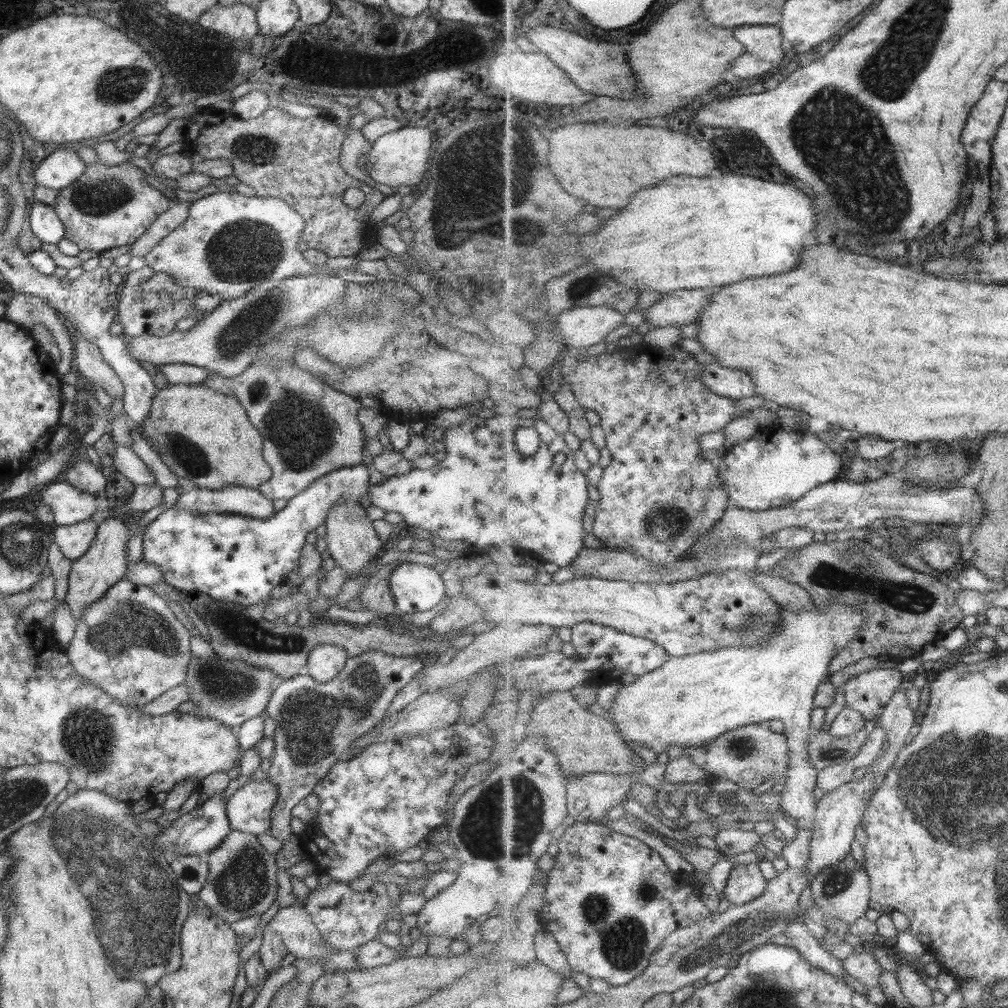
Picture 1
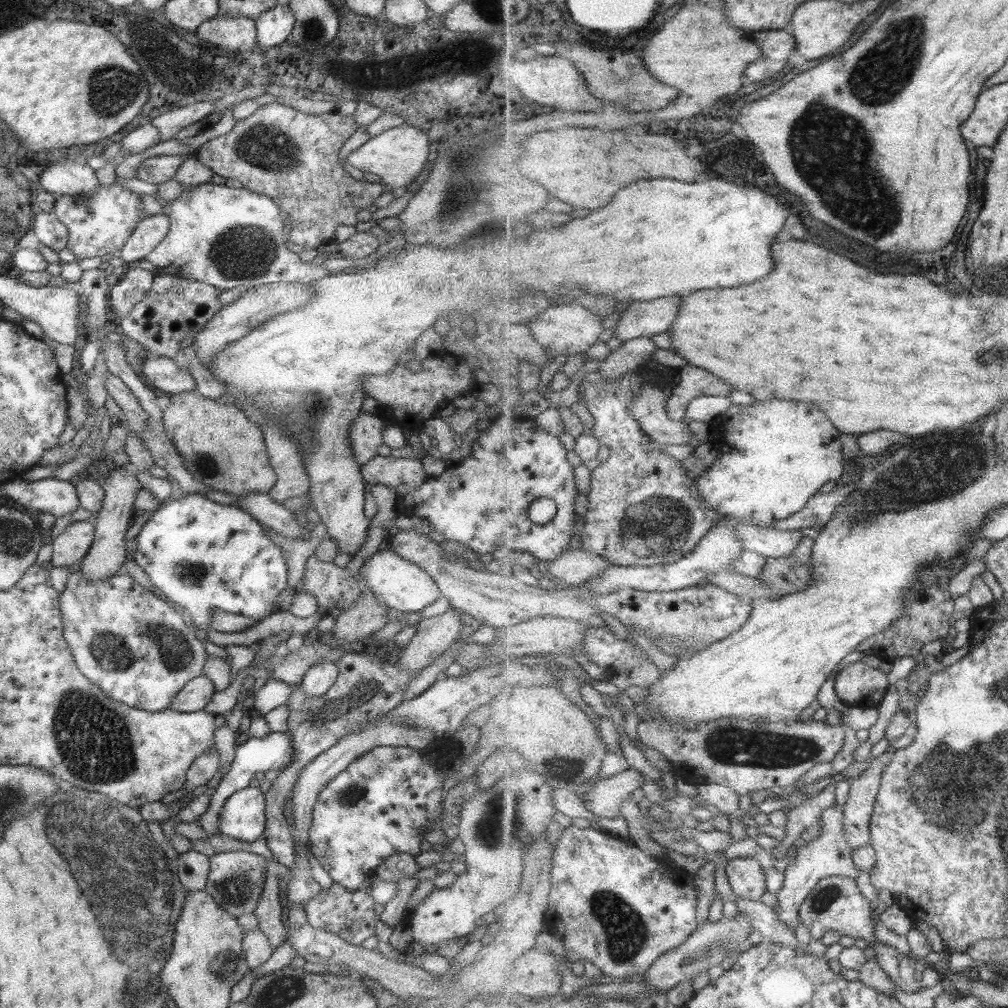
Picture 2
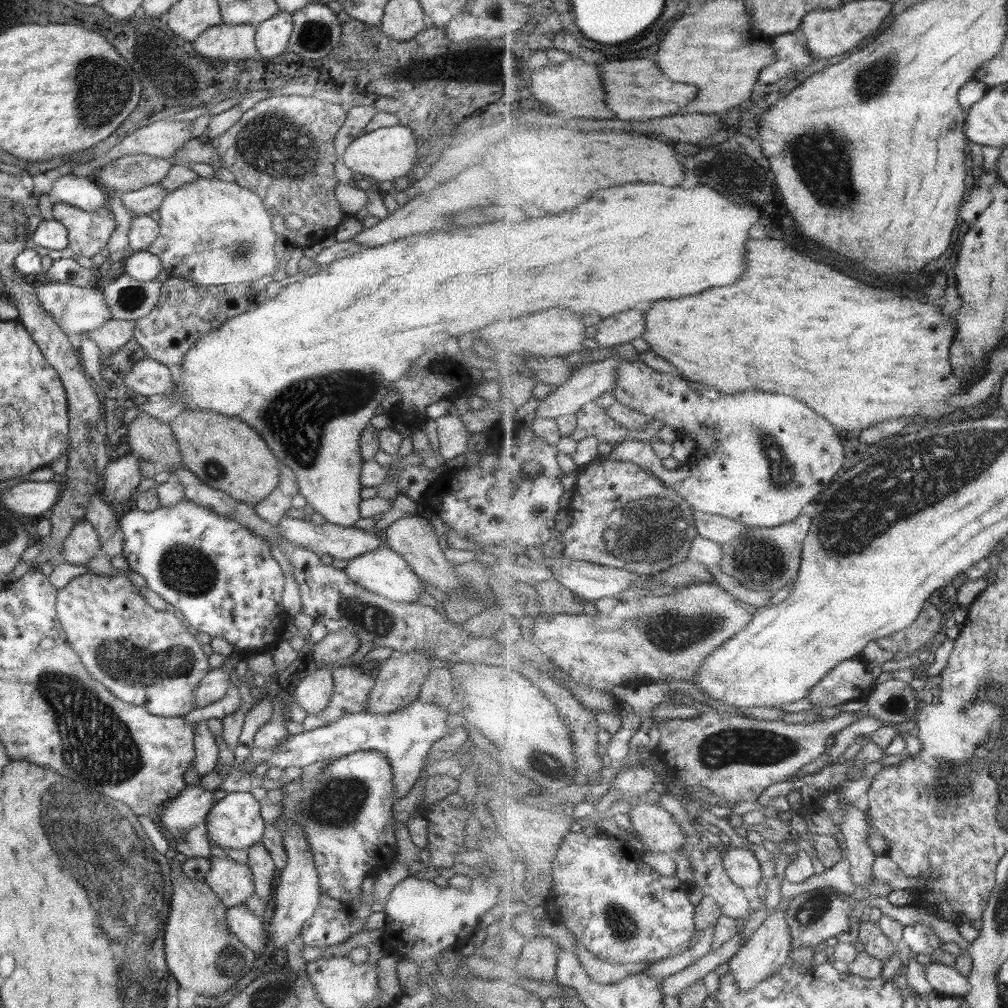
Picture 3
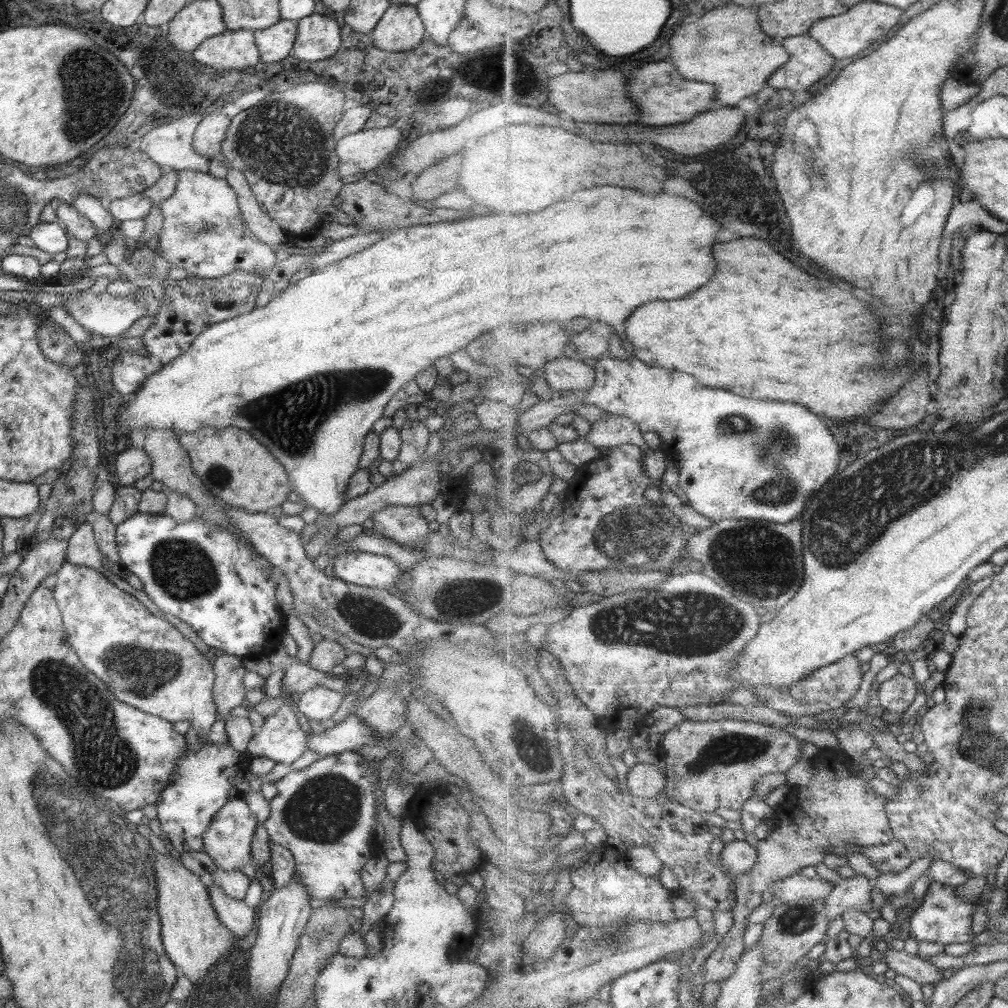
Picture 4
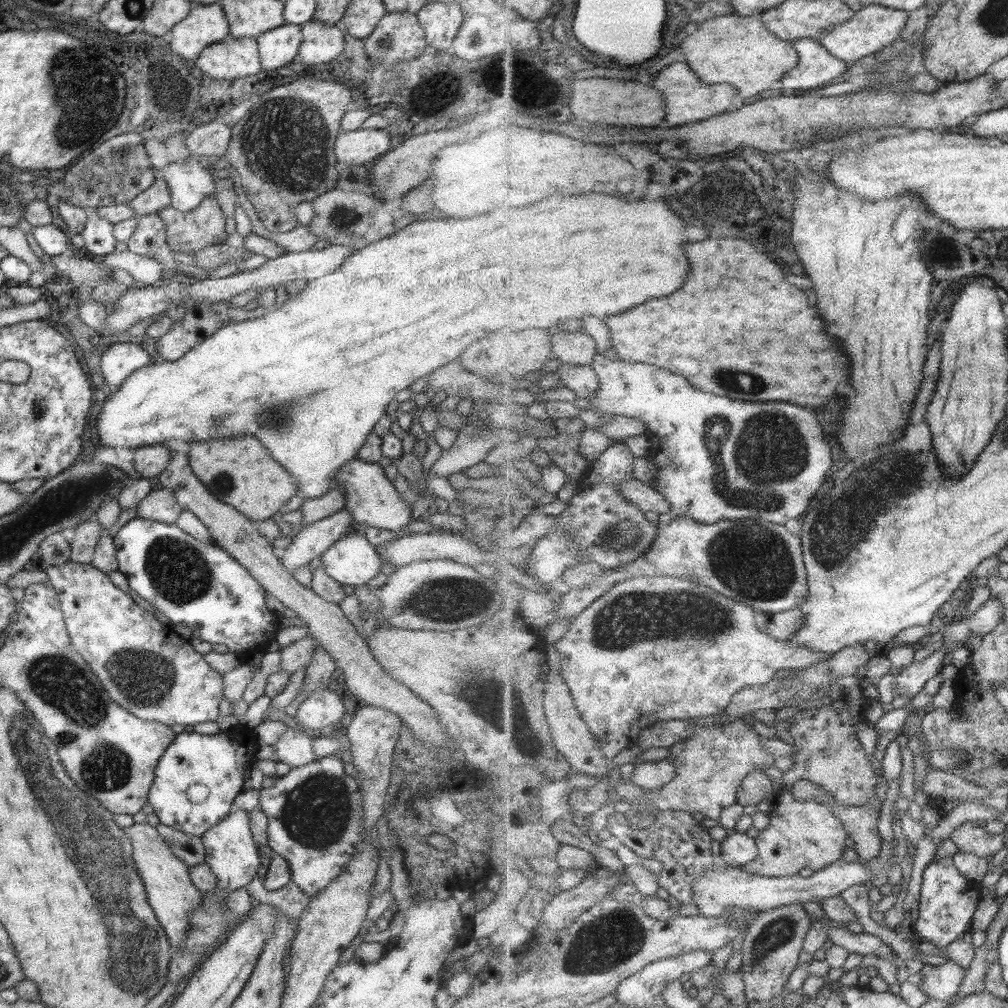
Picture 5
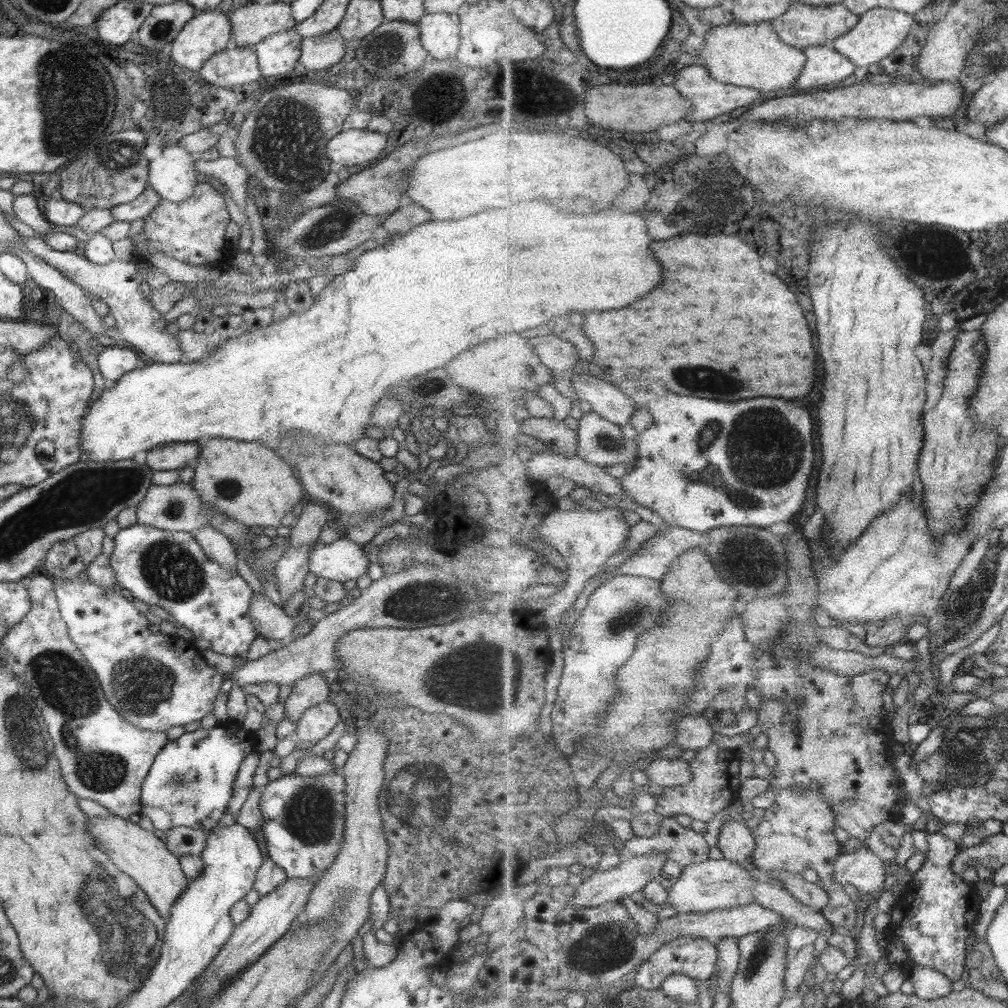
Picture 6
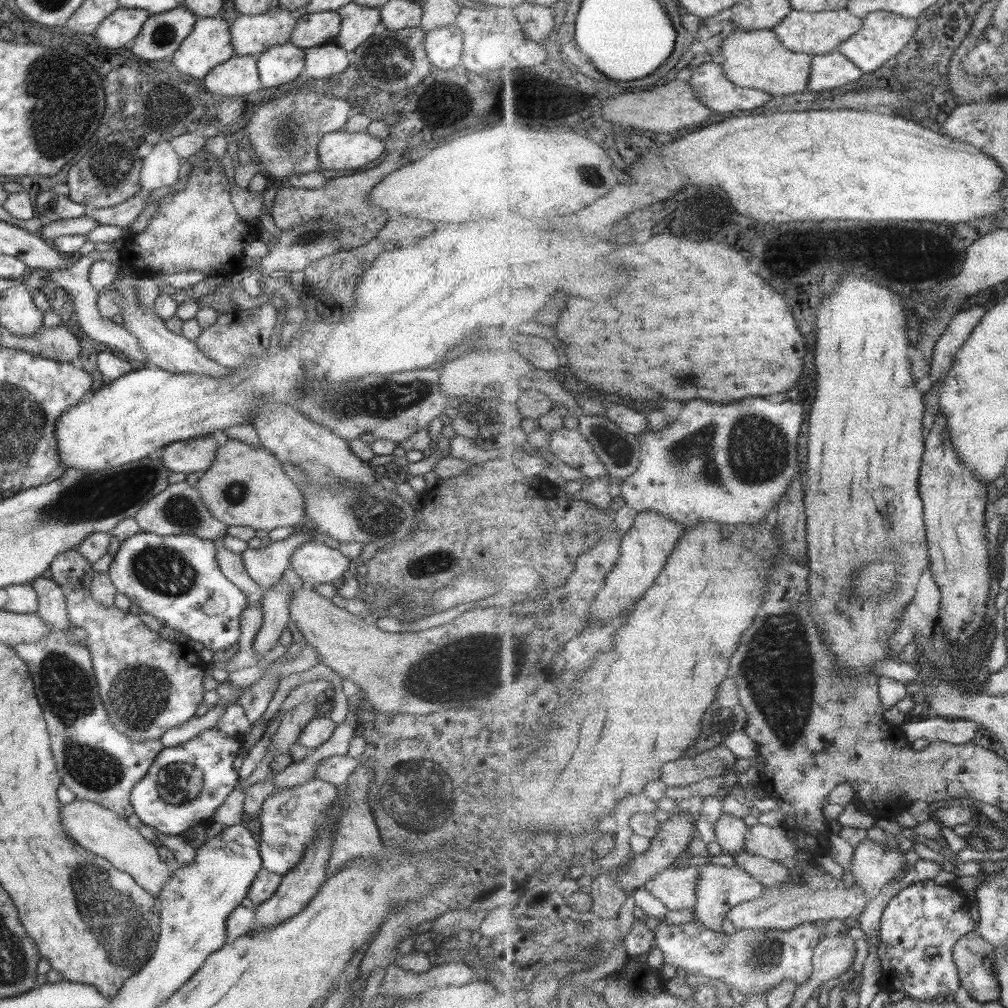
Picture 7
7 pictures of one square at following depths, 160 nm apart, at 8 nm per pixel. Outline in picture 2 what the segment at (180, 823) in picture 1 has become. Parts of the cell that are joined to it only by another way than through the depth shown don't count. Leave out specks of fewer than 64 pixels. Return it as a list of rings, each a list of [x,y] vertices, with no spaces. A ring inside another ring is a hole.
[[[270,732],[263,738],[248,737],[235,745],[235,756],[231,759],[230,768],[225,773],[211,795],[207,810],[201,815],[200,822],[207,837],[217,834],[217,817],[225,799],[234,792],[245,788],[249,780],[254,778],[255,772],[267,772],[267,770],[283,770],[293,761],[294,744],[292,736],[287,732]]]

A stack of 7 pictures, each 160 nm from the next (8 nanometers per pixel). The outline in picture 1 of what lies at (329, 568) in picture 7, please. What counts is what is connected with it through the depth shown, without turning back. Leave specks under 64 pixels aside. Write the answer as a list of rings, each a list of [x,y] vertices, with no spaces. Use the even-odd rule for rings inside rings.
[[[397,563],[388,576],[388,587],[397,613],[413,615],[431,610],[444,597],[437,571],[420,563]]]

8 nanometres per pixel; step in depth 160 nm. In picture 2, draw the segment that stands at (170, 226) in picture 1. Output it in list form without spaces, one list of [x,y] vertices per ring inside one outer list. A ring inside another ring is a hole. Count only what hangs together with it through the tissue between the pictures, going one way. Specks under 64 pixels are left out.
[[[155,212],[154,215],[141,218],[123,243],[121,251],[117,252],[117,256],[126,266],[135,265],[138,260],[149,254],[158,242],[161,242],[168,230],[169,221],[166,215]]]

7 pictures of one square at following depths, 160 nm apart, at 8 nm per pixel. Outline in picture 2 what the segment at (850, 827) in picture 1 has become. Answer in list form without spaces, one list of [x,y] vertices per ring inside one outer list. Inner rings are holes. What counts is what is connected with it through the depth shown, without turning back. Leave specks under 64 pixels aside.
[[[835,803],[823,812],[821,822],[824,828],[821,836],[797,850],[795,862],[786,867],[783,885],[777,892],[776,913],[779,920],[792,928],[799,926],[801,905],[820,880],[833,875],[843,875],[853,879],[859,876],[859,869],[855,868],[855,864],[853,864],[853,856],[851,855],[853,850],[844,833],[844,808]]]

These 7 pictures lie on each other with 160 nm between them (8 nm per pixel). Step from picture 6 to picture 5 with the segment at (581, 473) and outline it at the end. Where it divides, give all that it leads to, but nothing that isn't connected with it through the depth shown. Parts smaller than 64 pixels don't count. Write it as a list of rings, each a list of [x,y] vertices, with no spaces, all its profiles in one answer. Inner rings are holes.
[[[633,479],[625,482],[621,486],[621,495],[641,511],[652,511],[657,514],[672,513],[671,503],[667,501],[667,497],[663,497],[659,491],[653,489],[653,486],[641,480]]]

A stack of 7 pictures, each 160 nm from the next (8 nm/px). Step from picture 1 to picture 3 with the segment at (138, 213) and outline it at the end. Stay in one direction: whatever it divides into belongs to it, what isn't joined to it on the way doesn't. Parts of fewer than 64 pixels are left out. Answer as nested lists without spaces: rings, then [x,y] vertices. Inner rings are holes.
[[[53,202],[53,219],[66,228],[68,247],[73,254],[90,258],[104,248],[114,229],[114,220],[109,210],[102,206],[99,210],[85,212],[63,202]]]

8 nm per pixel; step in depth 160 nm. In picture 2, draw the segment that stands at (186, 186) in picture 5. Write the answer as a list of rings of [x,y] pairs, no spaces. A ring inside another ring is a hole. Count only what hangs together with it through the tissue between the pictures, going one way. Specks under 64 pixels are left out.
[[[211,182],[184,188],[169,205],[167,220],[169,230],[142,259],[157,269],[157,274],[169,274],[196,278],[220,291],[239,285],[256,287],[279,282],[312,283],[330,275],[321,265],[313,267],[297,257],[297,250],[289,246],[286,239],[287,223],[279,217],[280,208],[269,197],[242,188],[216,185]]]

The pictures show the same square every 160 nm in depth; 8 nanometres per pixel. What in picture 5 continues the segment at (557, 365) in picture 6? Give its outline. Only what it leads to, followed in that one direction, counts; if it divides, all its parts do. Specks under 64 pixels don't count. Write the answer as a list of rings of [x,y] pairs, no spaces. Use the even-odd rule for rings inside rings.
[[[560,333],[552,338],[553,365],[592,365],[597,352],[597,342],[587,334]]]

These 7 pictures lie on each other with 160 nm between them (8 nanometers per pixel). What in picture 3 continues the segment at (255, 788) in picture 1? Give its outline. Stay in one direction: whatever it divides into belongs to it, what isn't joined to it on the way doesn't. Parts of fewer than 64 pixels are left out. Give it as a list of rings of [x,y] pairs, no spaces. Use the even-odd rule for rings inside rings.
[[[250,791],[227,793],[214,803],[206,816],[206,835],[209,842],[217,848],[231,848],[231,850],[244,850],[260,842],[264,822],[259,809],[260,804],[251,796]]]

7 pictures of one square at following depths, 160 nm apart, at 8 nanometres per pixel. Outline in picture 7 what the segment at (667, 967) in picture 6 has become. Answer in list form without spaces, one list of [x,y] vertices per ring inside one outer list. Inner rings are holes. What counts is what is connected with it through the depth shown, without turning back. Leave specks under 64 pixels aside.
[[[837,919],[829,922],[827,928],[819,927],[816,922],[810,922],[789,930],[736,929],[733,934],[730,934],[730,937],[724,937],[723,933],[711,930],[699,920],[693,920],[685,924],[667,924],[666,921],[663,921],[661,926],[654,931],[657,934],[655,944],[663,953],[663,960],[657,971],[662,972],[664,964],[670,964],[675,968],[682,969],[688,976],[698,975],[717,979],[729,988],[735,988],[741,995],[747,996],[751,993],[769,992],[785,981],[795,981],[799,985],[807,983],[813,975],[813,952],[815,952],[815,946],[819,944],[819,938],[823,934],[827,934],[827,936],[846,934],[847,925],[841,919]]]

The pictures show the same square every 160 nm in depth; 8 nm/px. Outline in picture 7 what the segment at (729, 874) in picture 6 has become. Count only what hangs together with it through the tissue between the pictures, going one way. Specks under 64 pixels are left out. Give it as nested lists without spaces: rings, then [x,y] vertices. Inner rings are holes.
[[[704,865],[662,870],[643,887],[669,910],[694,908],[697,904],[696,884],[700,879],[701,867]]]

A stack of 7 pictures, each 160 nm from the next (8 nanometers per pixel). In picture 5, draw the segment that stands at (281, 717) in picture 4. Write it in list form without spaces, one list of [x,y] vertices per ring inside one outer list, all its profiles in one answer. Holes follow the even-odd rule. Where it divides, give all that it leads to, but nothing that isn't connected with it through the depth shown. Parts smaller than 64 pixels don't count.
[[[288,729],[272,746],[277,762],[282,762],[291,768],[305,766],[315,761],[311,739],[303,732]]]

